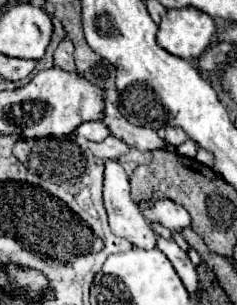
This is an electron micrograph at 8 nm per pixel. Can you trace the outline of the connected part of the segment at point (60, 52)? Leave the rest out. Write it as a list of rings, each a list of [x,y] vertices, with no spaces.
[[[68,40],[62,42],[62,44],[58,46],[58,50],[54,52],[54,62],[56,62],[56,66],[60,66],[62,70],[68,70],[68,72],[74,72],[76,66],[74,66],[72,52],[74,52],[72,42],[68,42]]]

